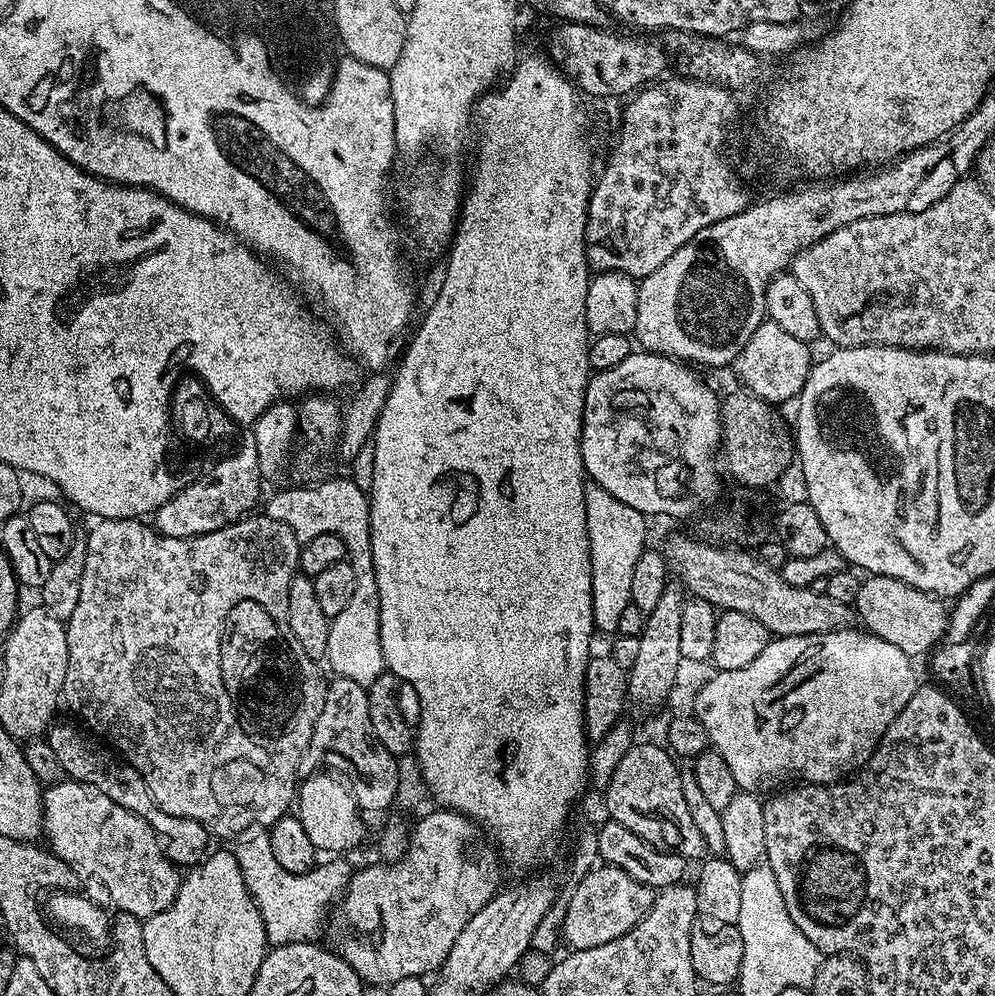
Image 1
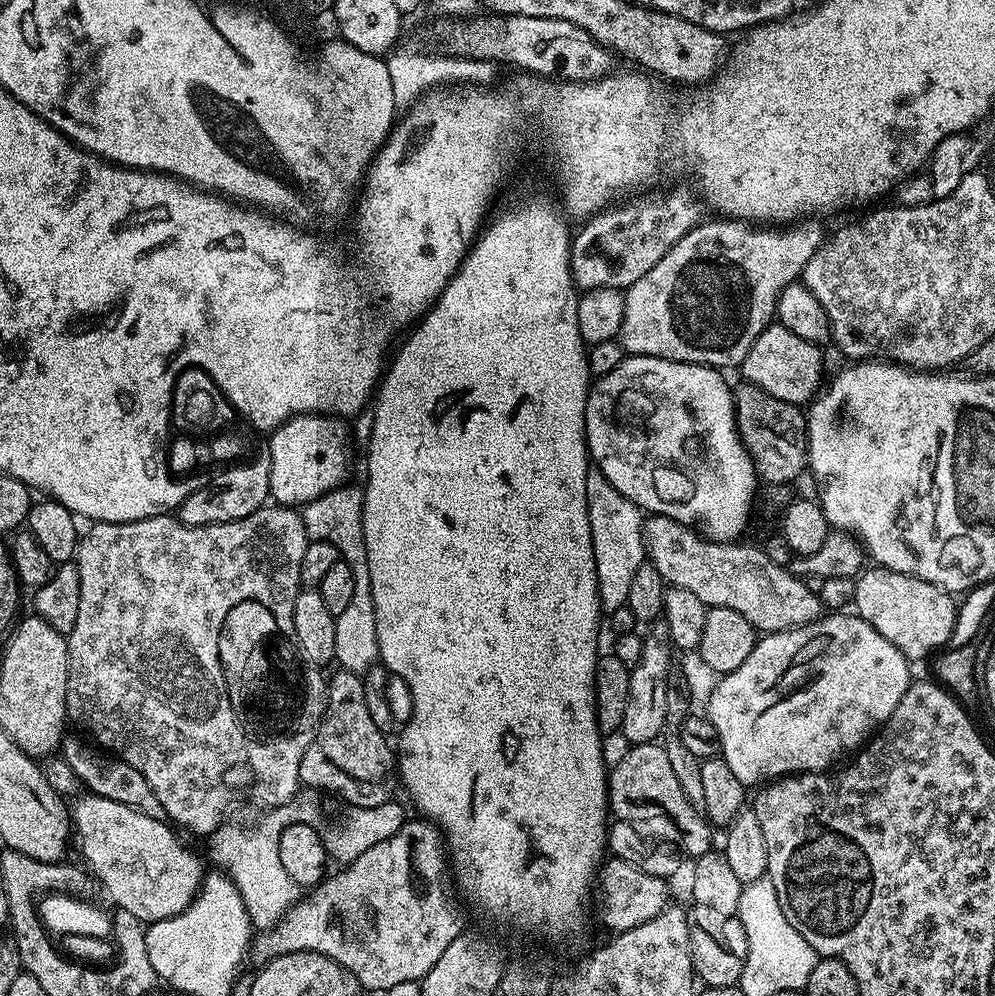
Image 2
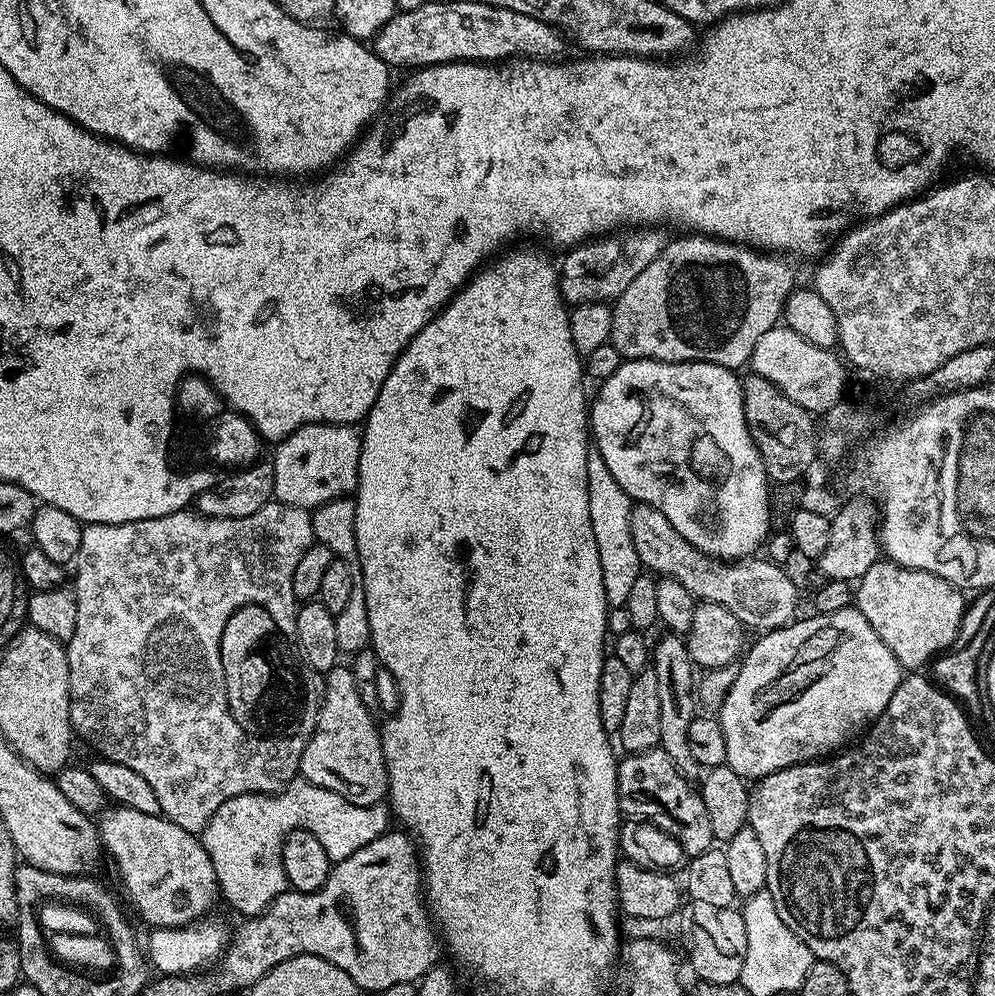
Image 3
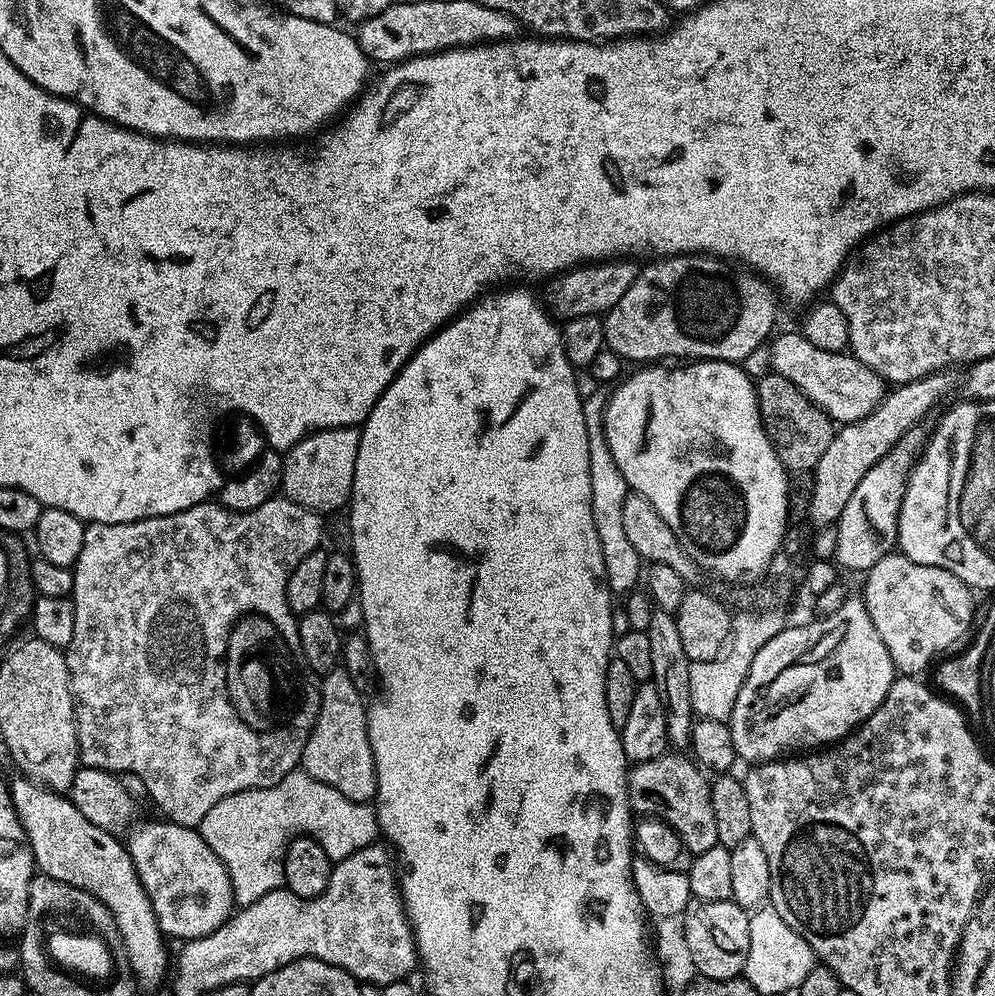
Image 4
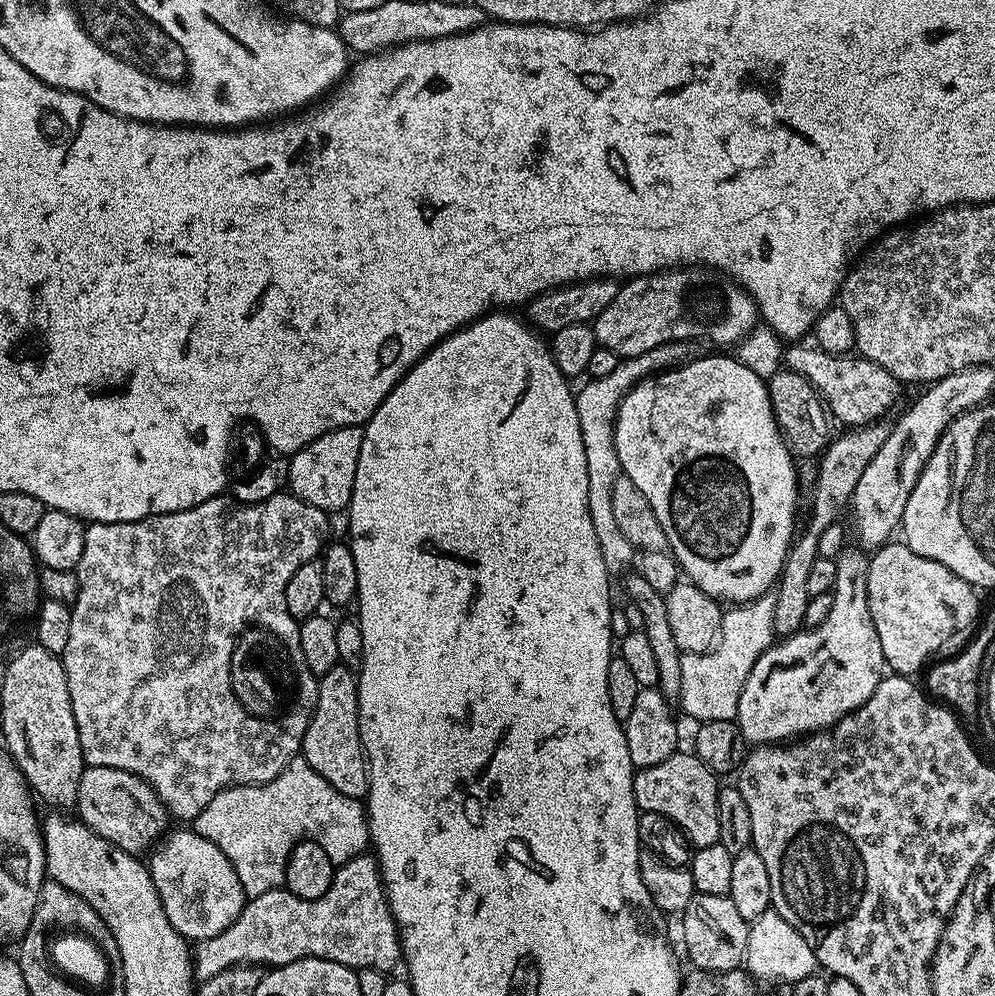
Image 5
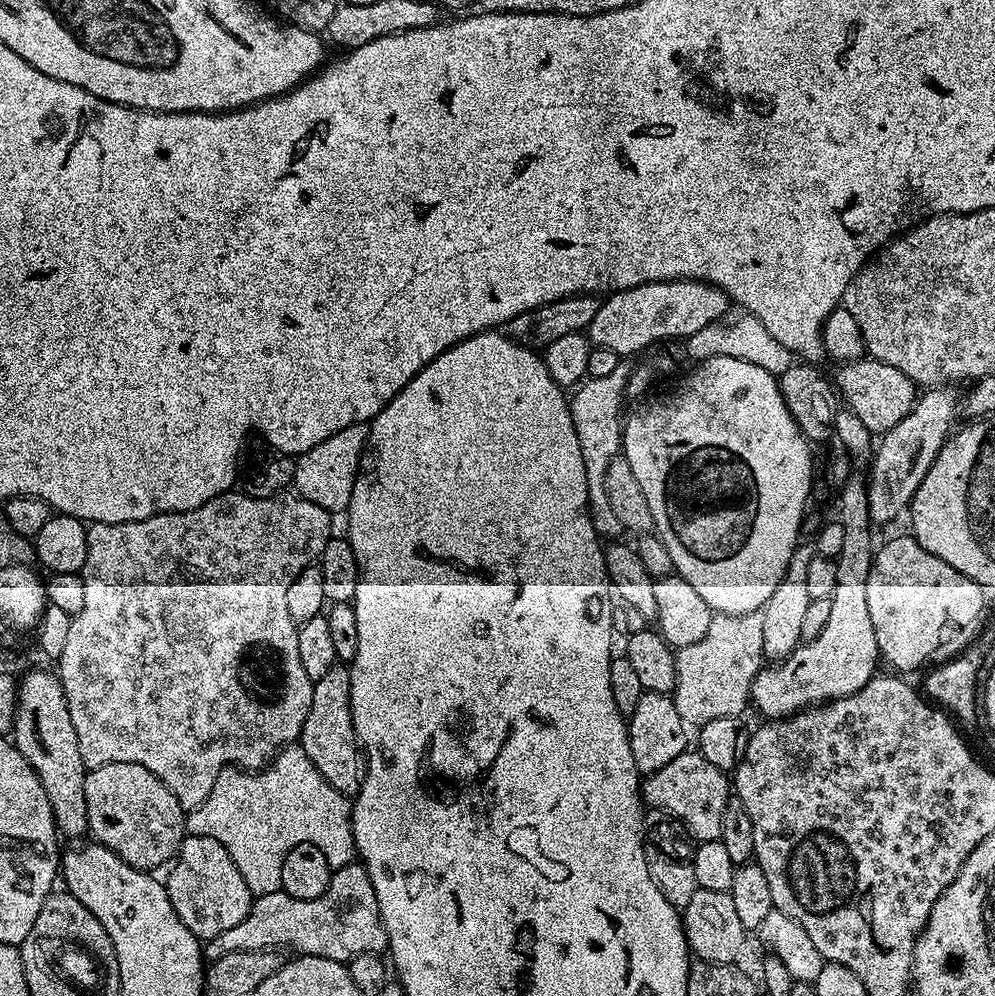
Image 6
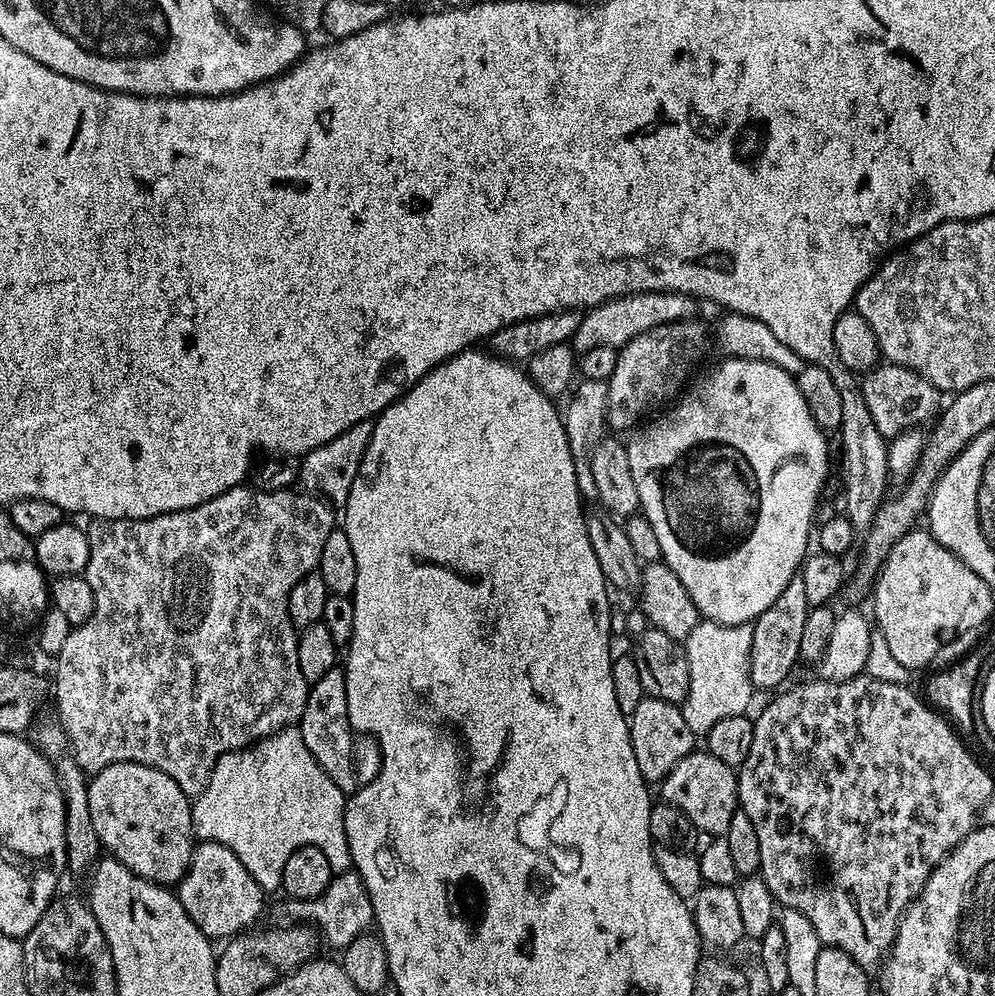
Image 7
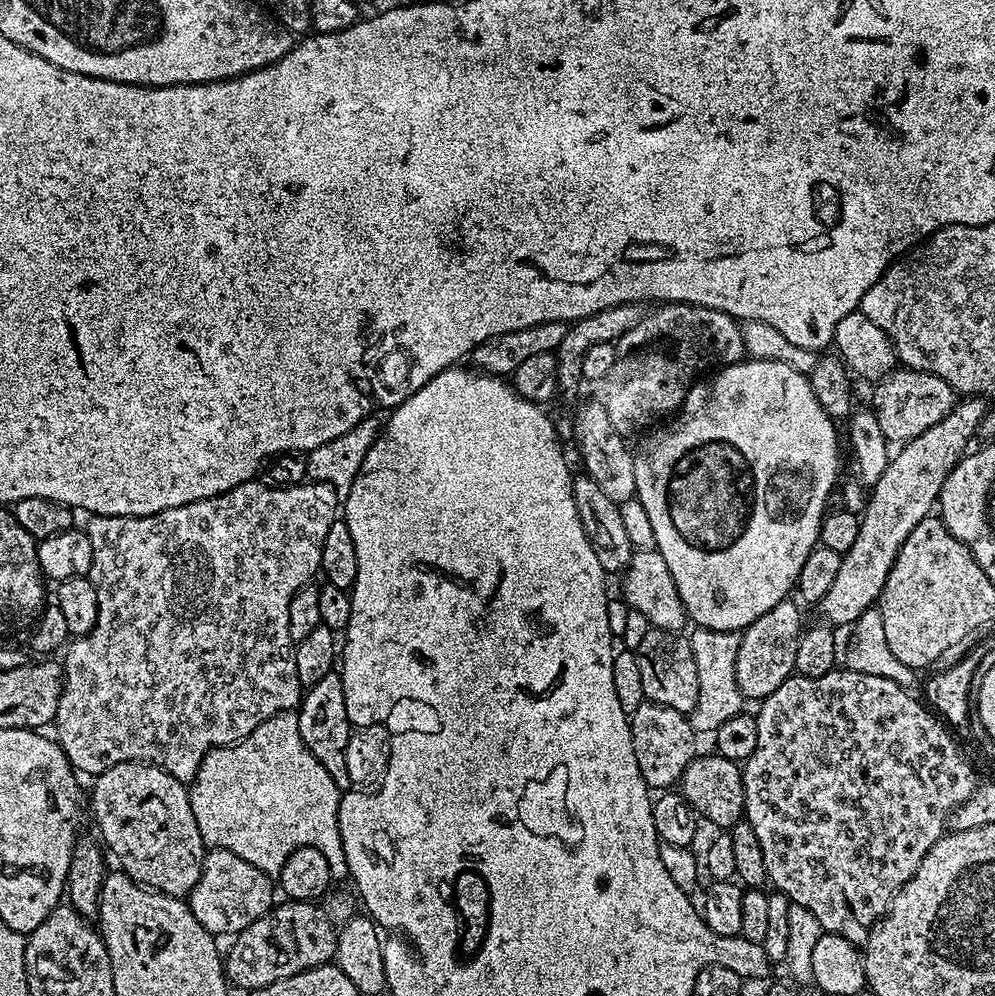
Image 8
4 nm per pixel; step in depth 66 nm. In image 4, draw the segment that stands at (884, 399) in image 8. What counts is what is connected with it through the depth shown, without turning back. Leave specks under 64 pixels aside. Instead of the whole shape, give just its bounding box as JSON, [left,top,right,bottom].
[768,330,886,425]

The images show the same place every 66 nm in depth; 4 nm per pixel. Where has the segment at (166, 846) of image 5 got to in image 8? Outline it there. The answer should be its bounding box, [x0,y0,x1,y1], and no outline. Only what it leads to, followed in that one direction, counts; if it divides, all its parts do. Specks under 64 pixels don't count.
[186,848,274,938]

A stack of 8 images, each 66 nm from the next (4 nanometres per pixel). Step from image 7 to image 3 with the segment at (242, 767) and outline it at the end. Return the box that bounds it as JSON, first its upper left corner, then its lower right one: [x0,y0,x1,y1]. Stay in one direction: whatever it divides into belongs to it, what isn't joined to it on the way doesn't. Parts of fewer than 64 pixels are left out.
[199,778,394,918]

